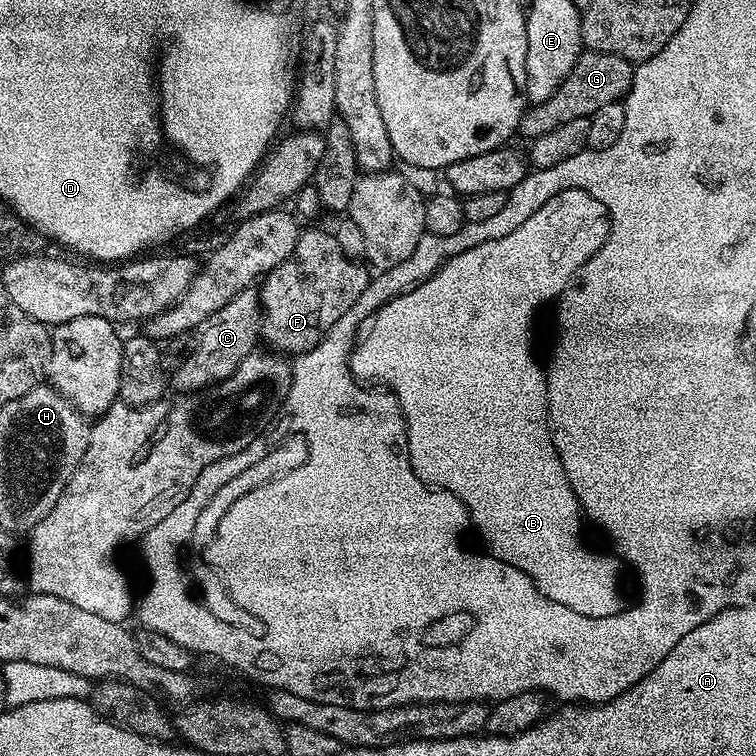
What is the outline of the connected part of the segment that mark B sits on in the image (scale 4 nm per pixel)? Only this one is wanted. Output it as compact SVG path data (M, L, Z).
M567 188L542 210L534 210L530 218L526 218L518 230L506 234L503 238L494 238L450 258L434 275L423 280L421 284L413 284L408 291L401 296L395 296L390 302L386 302L372 316L366 317L356 331L356 345L352 347L352 356L348 364L352 367L352 374L357 381L377 380L385 384L385 389L390 390L391 395L400 401L400 409L404 412L404 421L408 427L408 453L414 474L423 484L431 484L433 488L441 488L450 494L454 494L468 507L468 519L480 531L480 536L489 544L491 555L504 560L510 566L522 570L534 582L534 586L543 596L574 610L574 614L586 614L586 618L610 618L614 614L624 611L629 607L630 599L624 593L624 568L621 557L615 554L603 556L600 552L591 552L584 548L584 540L580 537L580 516L582 509L580 499L574 494L570 482L566 478L566 470L558 458L558 450L552 441L552 429L548 422L547 408L547 384L548 378L542 377L536 371L535 364L530 361L527 351L528 320L529 313L540 304L541 300L547 300L553 292L557 292L564 281L571 276L572 269L584 260L600 244L605 232L604 210L596 200L586 196L583 192L577 192L574 188Z

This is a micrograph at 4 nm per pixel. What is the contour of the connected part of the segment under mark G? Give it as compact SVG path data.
M581 51L578 62L574 62L574 70L570 70L562 86L558 86L558 90L554 90L554 94L550 94L546 102L525 107L524 117L520 119L519 135L524 135L525 141L531 142L573 118L593 116L595 112L602 110L602 106L623 101L632 88L633 71L633 61L621 56L609 52Z

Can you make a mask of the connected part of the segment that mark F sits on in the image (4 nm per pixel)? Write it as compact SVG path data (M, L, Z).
M308 226L301 231L292 256L263 277L258 288L262 309L260 334L263 343L268 343L269 349L280 354L289 354L288 352L299 354L318 346L318 342L322 342L330 326L334 326L334 322L338 322L338 318L342 318L342 314L346 314L346 310L350 310L350 306L358 302L362 290L366 290L370 279L369 269L363 263L342 254L342 246L338 246L336 237L331 231L323 232L320 228L312 227L316 226Z

